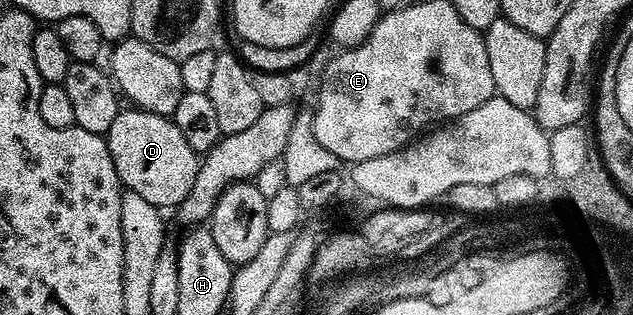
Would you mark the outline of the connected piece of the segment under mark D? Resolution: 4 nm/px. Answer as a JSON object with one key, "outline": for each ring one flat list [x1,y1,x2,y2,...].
{"outline":[[137,107,123,108,104,134,104,149,112,155,116,175,123,186,154,206,177,207,196,183,199,154,188,147,184,135,180,135,180,127,161,113,149,113]]}

